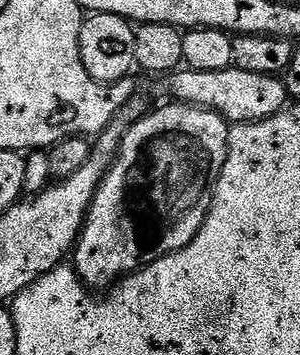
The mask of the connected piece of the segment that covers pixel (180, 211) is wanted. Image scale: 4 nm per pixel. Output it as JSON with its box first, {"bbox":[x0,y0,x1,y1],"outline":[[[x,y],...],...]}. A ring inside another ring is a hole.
{"bbox":[72,102,231,289],"outline":[[[170,102],[167,108],[158,108],[155,112],[147,111],[141,120],[127,127],[126,134],[122,137],[122,144],[118,147],[119,154],[114,157],[114,163],[106,171],[106,176],[102,180],[101,186],[96,190],[94,200],[90,203],[90,209],[86,211],[86,219],[81,232],[78,233],[78,242],[75,244],[72,253],[72,267],[87,289],[109,289],[119,278],[125,278],[131,272],[139,272],[142,268],[147,268],[149,264],[155,264],[160,258],[171,256],[173,252],[178,252],[181,248],[189,246],[192,238],[196,238],[196,234],[202,229],[206,221],[206,215],[214,197],[214,184],[220,178],[226,155],[230,149],[230,129],[231,125],[220,113],[213,112],[210,108],[197,108],[195,104],[181,102]]]}

